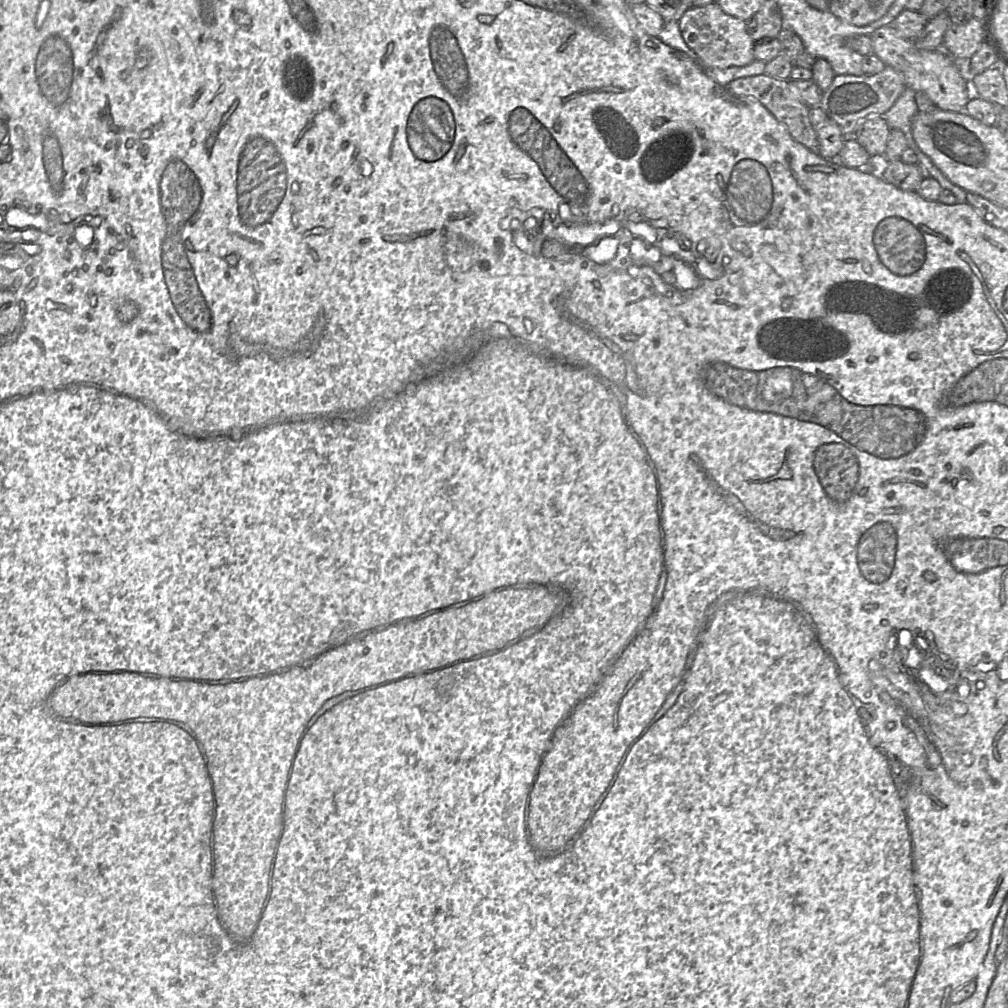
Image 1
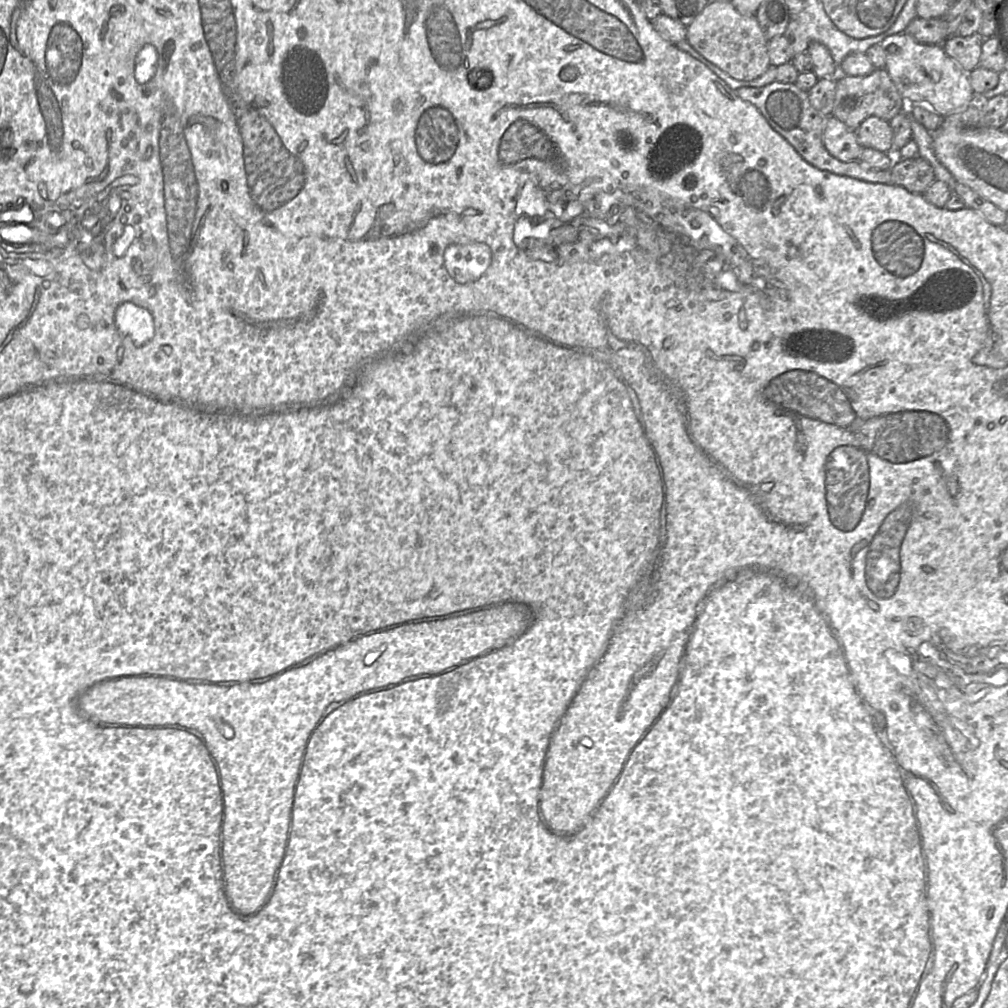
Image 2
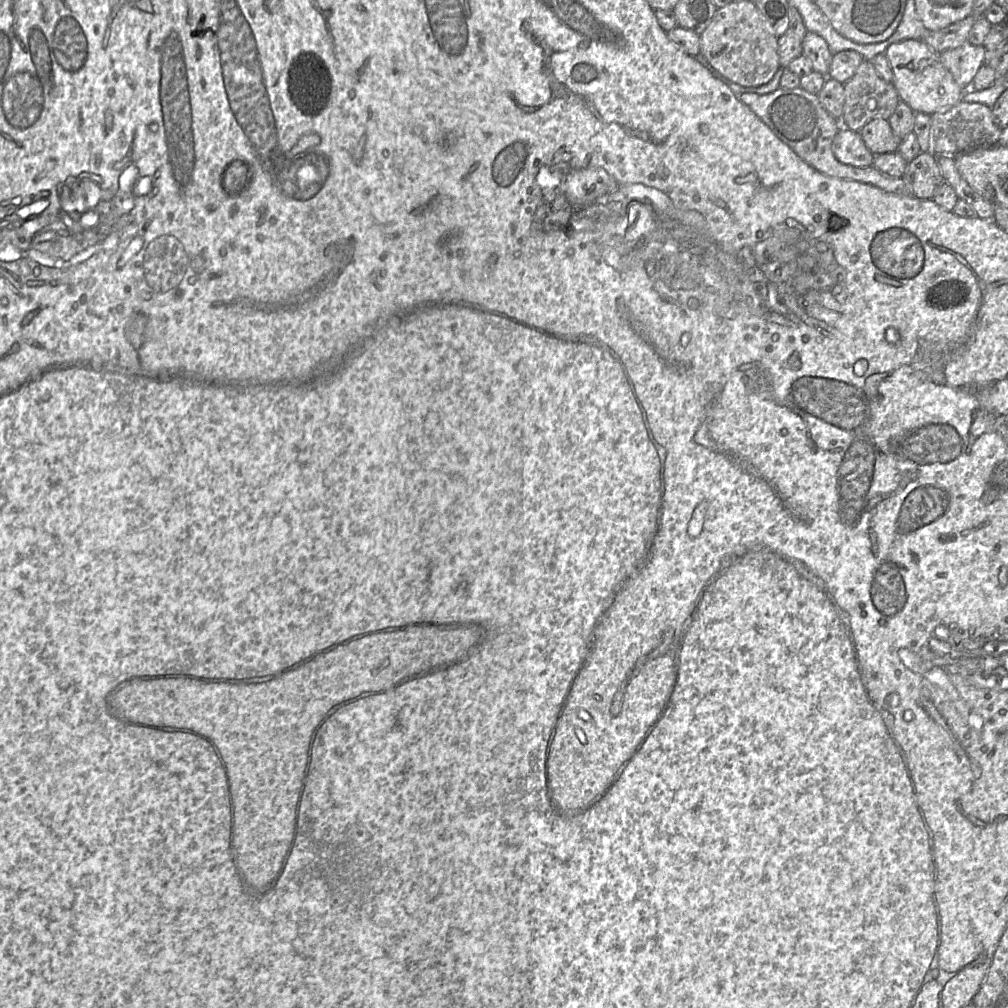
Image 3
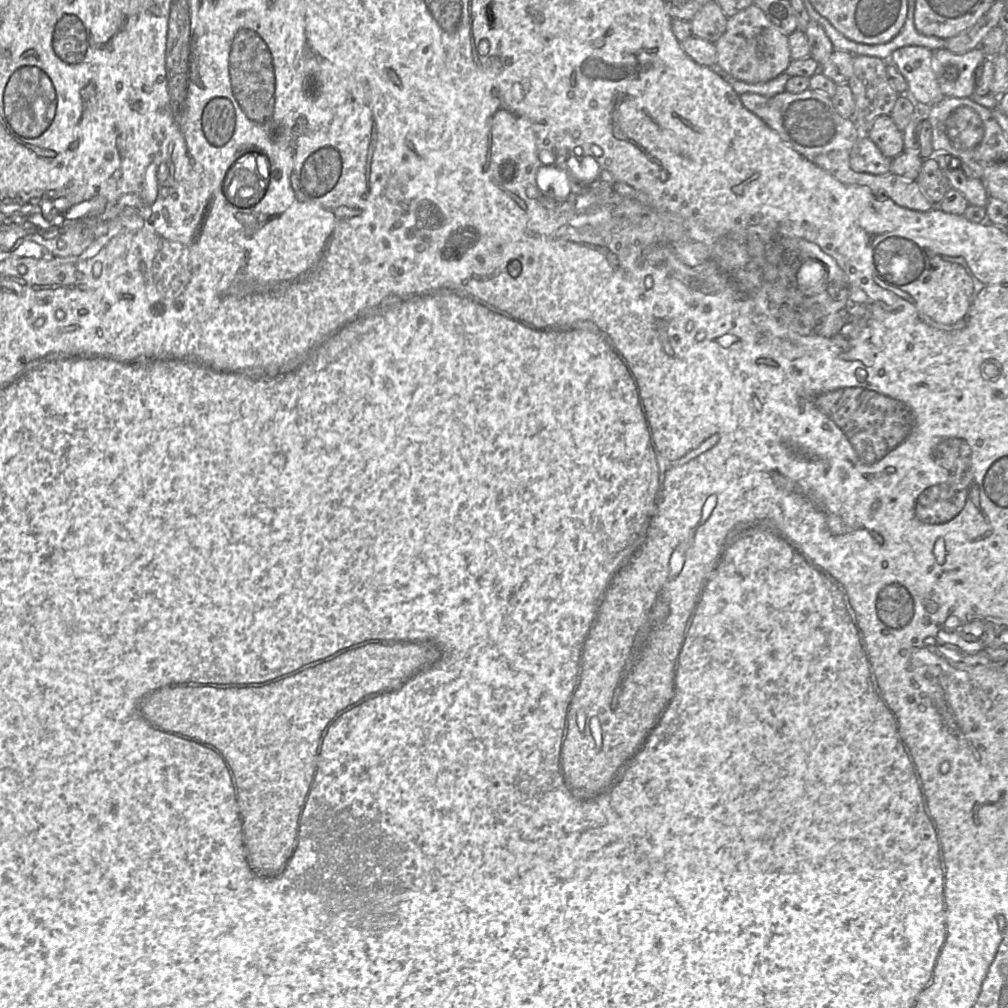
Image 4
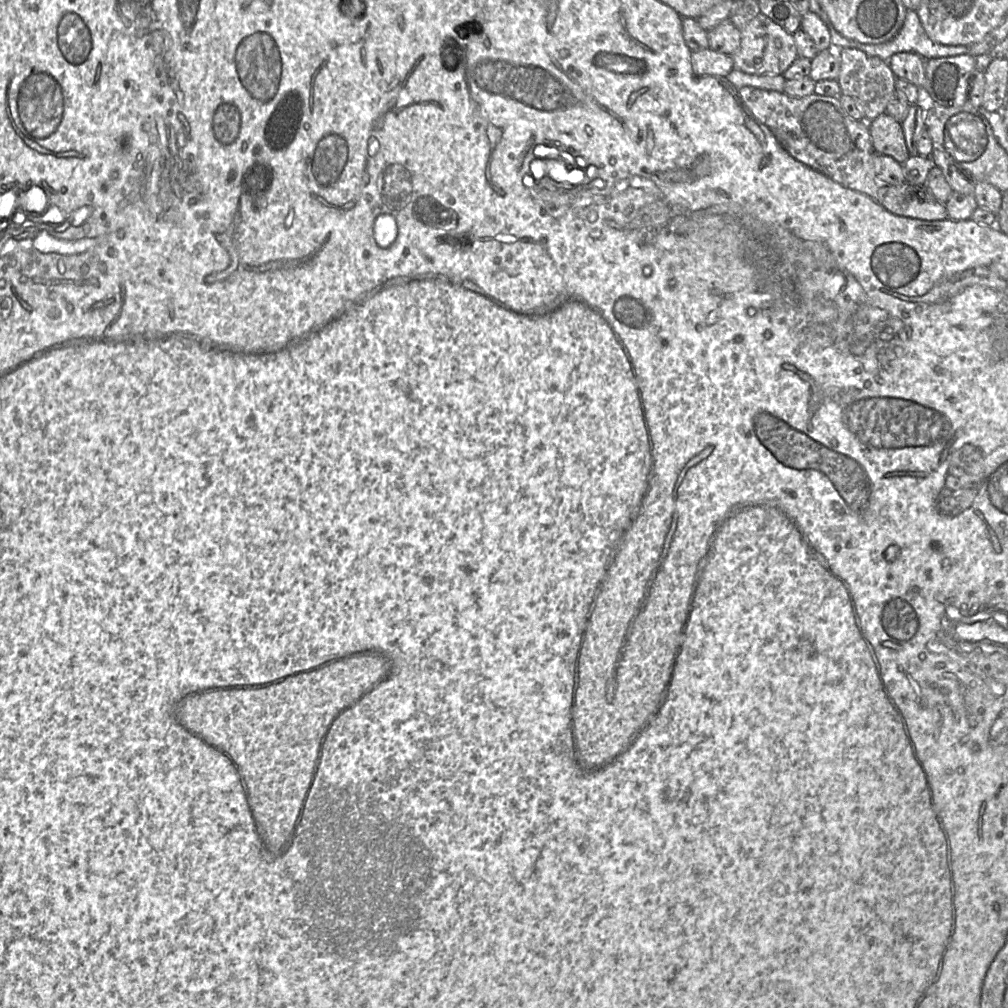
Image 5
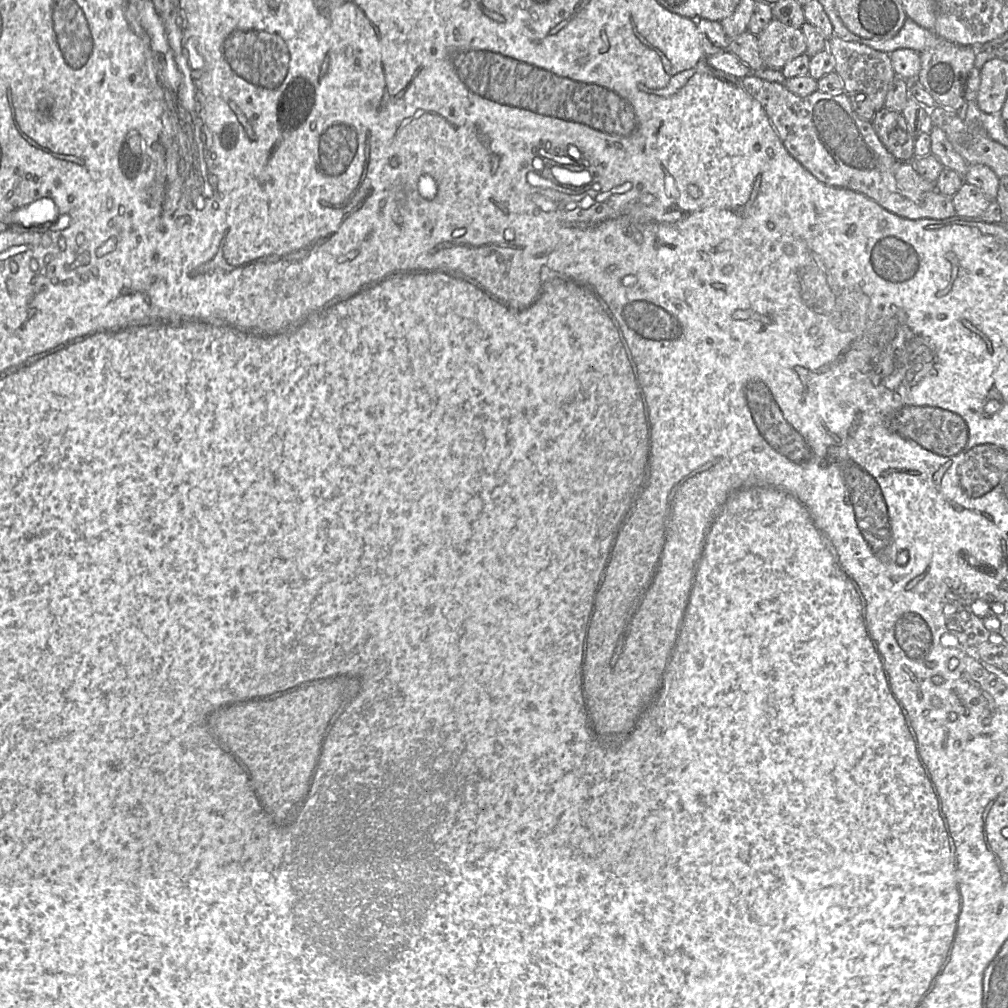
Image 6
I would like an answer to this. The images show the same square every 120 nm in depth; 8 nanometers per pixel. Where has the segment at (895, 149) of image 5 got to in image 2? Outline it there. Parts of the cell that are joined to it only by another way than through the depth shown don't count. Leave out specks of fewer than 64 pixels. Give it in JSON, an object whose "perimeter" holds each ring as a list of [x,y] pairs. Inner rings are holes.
{"perimeter":[[[877,116],[866,118],[856,130],[858,143],[862,147],[885,153],[893,152],[893,132],[890,123]]]}

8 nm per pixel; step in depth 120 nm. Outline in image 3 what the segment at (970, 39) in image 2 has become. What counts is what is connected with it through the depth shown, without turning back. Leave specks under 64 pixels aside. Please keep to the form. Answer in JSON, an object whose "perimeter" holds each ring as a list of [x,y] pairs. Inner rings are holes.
{"perimeter":[[[969,42],[940,53],[941,62],[963,89],[971,88],[972,80],[986,62],[986,58],[987,51],[984,46],[975,46]]]}

